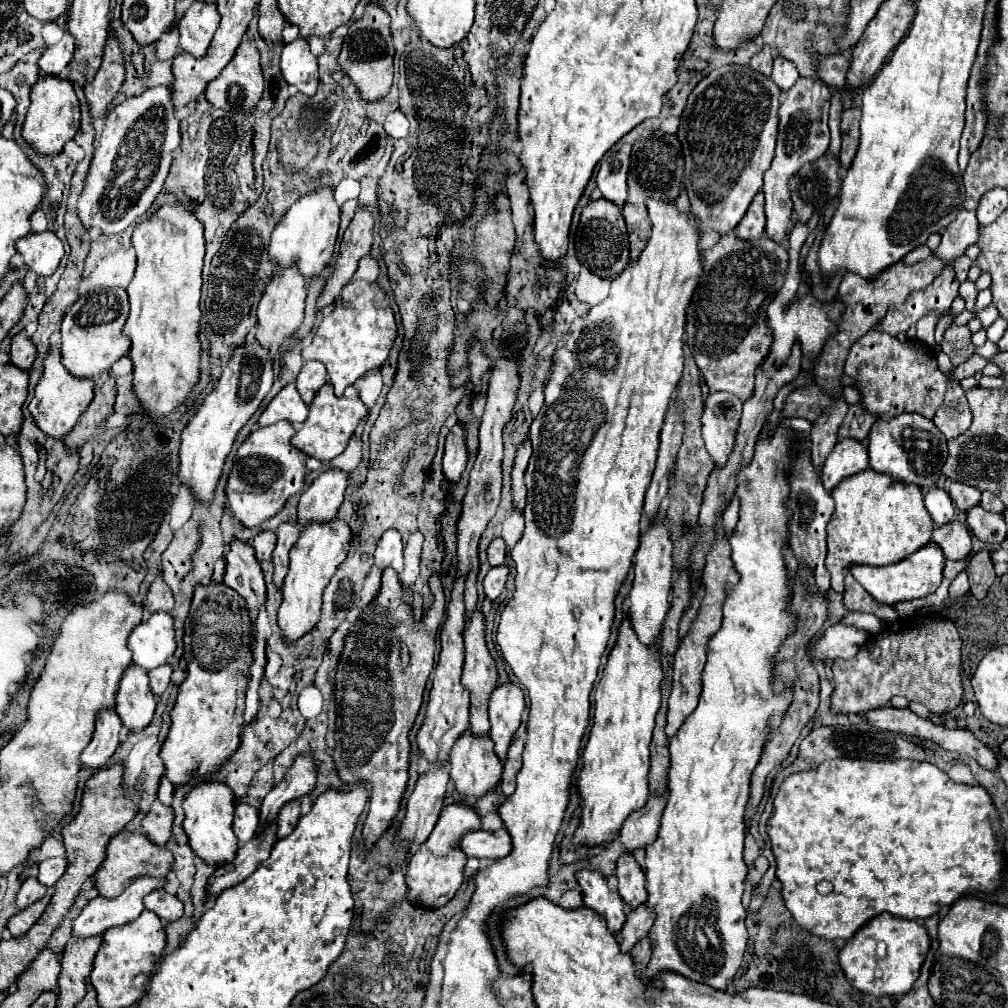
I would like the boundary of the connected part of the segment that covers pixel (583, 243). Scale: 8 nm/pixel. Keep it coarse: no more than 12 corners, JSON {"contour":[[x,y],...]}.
{"contour":[[592,200],[576,230],[576,256],[600,278],[630,262],[622,210]]}

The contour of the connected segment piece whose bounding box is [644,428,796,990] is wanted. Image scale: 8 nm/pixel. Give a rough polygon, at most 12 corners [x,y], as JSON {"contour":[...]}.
{"contour":[[790,430],[738,474],[696,710],[646,846],[652,958],[726,990],[748,944],[744,806],[792,690]]}

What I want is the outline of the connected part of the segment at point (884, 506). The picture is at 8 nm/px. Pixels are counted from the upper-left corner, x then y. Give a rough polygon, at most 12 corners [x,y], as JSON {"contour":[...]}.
{"contour":[[862,470],[832,490],[826,568],[888,566],[930,542],[914,484]]}

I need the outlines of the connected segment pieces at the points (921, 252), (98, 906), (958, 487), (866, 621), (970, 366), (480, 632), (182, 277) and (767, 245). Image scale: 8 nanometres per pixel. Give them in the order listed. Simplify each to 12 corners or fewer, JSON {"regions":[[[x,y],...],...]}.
{"regions":[[[926,244],[914,248],[904,256],[906,264],[916,264],[932,252]],[[138,878],[118,898],[94,898],[72,922],[88,938],[124,926],[144,910],[142,898],[168,884]],[[952,482],[950,492],[956,508],[966,514],[978,506],[980,490]],[[848,612],[840,624],[880,632],[882,620],[874,614]],[[974,354],[964,364],[954,370],[958,380],[976,374],[988,362],[982,356]],[[484,614],[466,620],[462,684],[470,690],[470,730],[490,730],[488,700],[496,662],[486,648]],[[164,204],[132,234],[134,392],[176,410],[200,374],[204,228]],[[728,232],[686,320],[710,390],[746,402],[788,252]]]}

